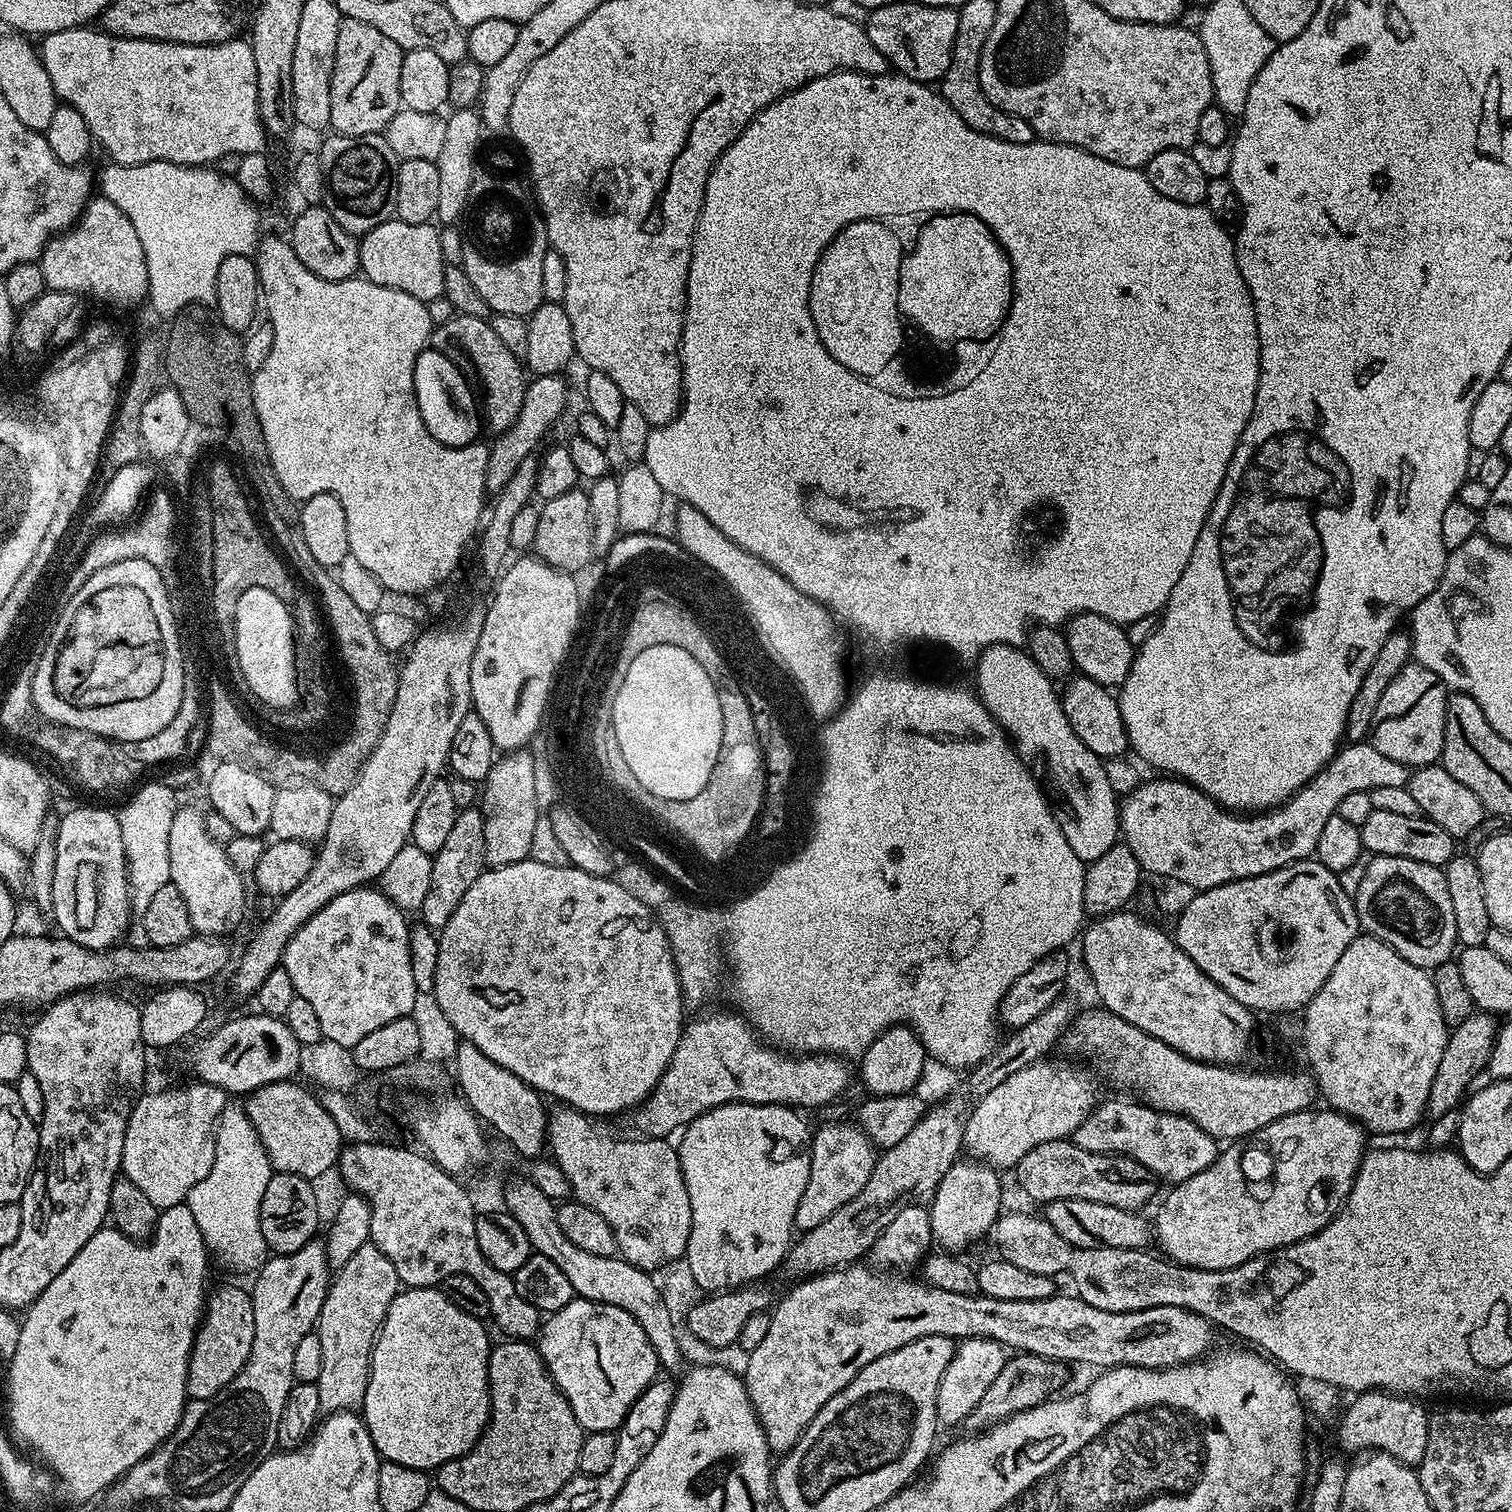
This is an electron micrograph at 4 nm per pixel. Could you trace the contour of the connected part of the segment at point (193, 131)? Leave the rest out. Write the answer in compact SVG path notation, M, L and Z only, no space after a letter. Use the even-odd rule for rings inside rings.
M81 26L67 28L61 32L51 32L39 41L38 51L40 61L46 66L46 74L50 74L50 82L54 86L57 97L85 119L93 141L99 147L101 144L112 155L109 157L115 163L145 164L151 160L165 160L175 164L204 166L212 162L208 160L220 160L223 156L232 155L232 157L242 157L246 154L264 152L266 148L264 146L266 133L264 124L260 121L260 107L258 106L258 74L254 66L254 50L247 39L240 39L223 40L220 44L169 44L167 40L135 40L134 38L111 36L110 33L99 27Z

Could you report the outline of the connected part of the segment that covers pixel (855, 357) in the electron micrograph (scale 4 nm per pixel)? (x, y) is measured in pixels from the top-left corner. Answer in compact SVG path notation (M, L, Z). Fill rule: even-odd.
M855 224L844 227L820 255L814 277L811 278L808 309L824 348L850 371L876 372L898 346L895 310L896 270L896 239L876 224Z

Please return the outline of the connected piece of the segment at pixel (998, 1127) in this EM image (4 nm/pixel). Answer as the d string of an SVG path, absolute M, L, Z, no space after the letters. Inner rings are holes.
M1067 1059L1037 1062L1010 1074L1006 1082L998 1082L994 1090L983 1093L976 1104L976 1109L967 1113L964 1122L963 1151L973 1160L991 1164L997 1170L1015 1169L1016 1163L1034 1146L1042 1142L1062 1140L1071 1137L1078 1126L1092 1113L1098 1103L1096 1084L1080 1068L1075 1068Z

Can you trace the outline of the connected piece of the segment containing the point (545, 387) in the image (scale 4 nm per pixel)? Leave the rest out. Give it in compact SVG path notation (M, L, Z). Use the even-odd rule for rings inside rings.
M563 375L537 376L527 381L524 397L522 398L522 410L518 410L518 418L504 431L488 448L488 461L486 462L486 489L495 494L514 478L514 472L518 464L527 456L533 455L540 439L547 434L548 428L552 427L556 419L564 412L568 404L568 388L564 385Z

